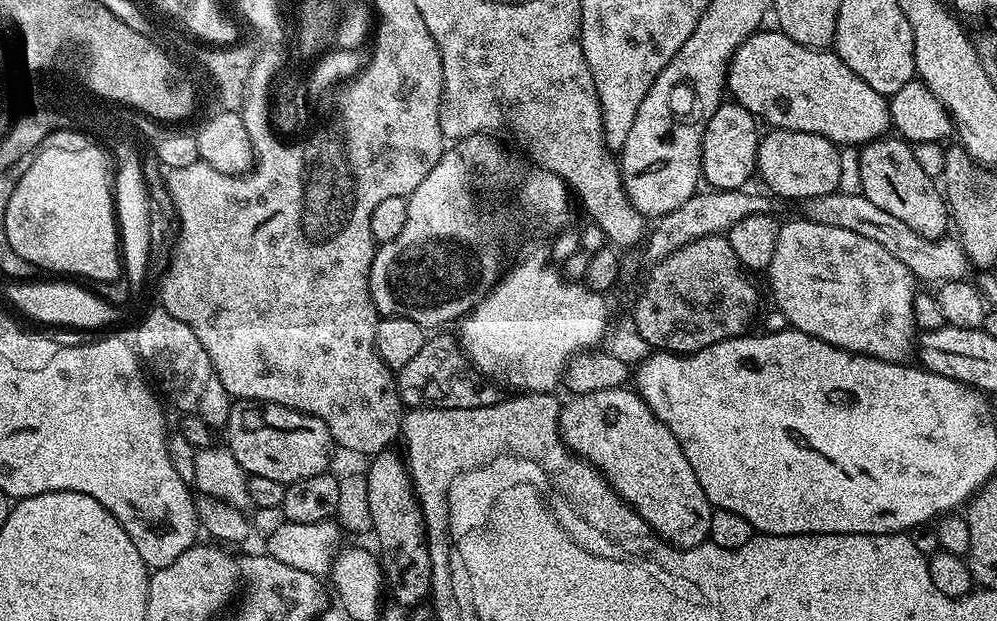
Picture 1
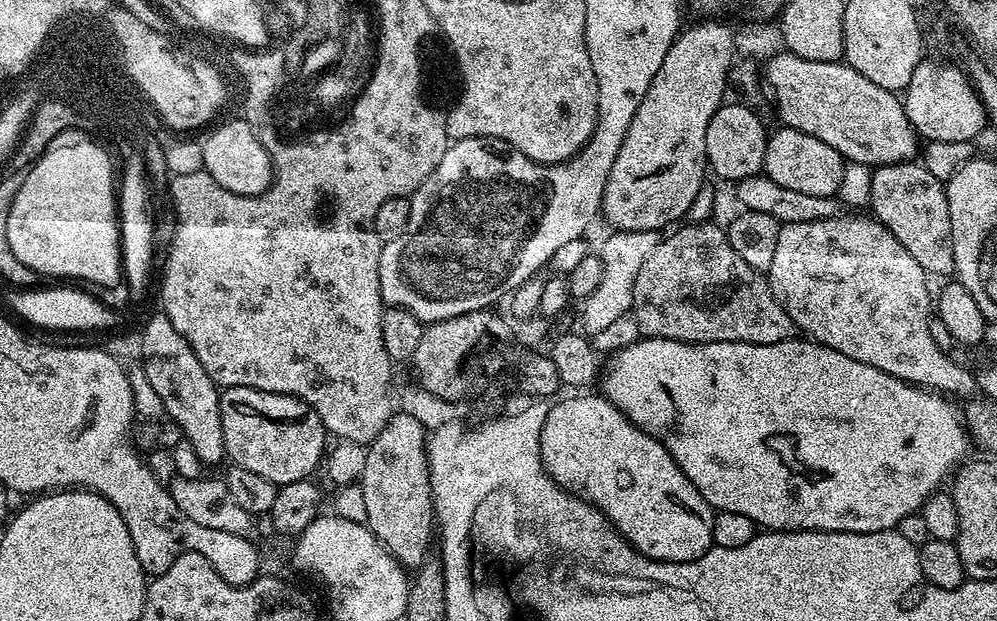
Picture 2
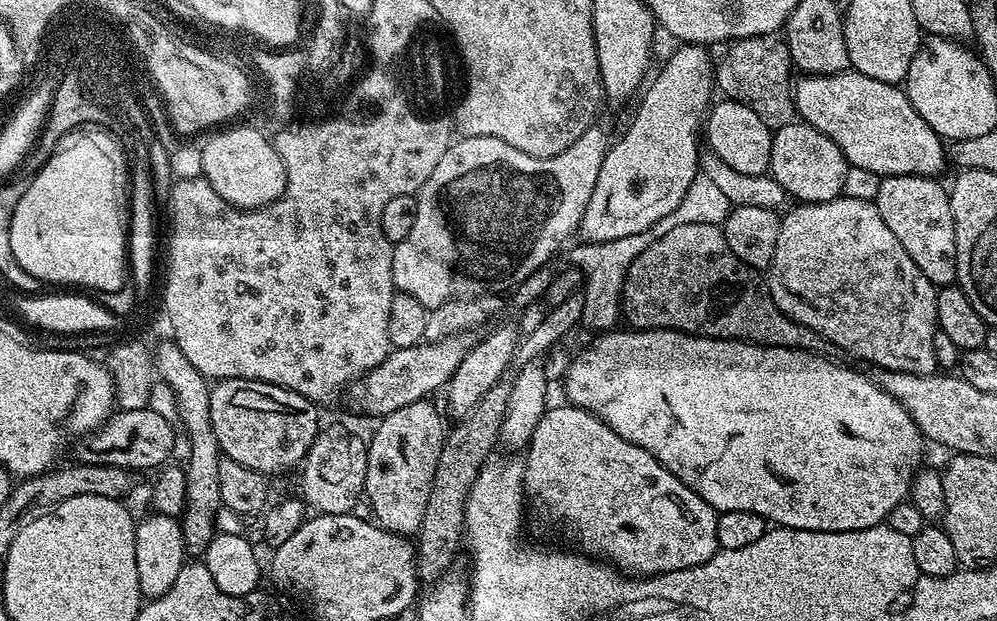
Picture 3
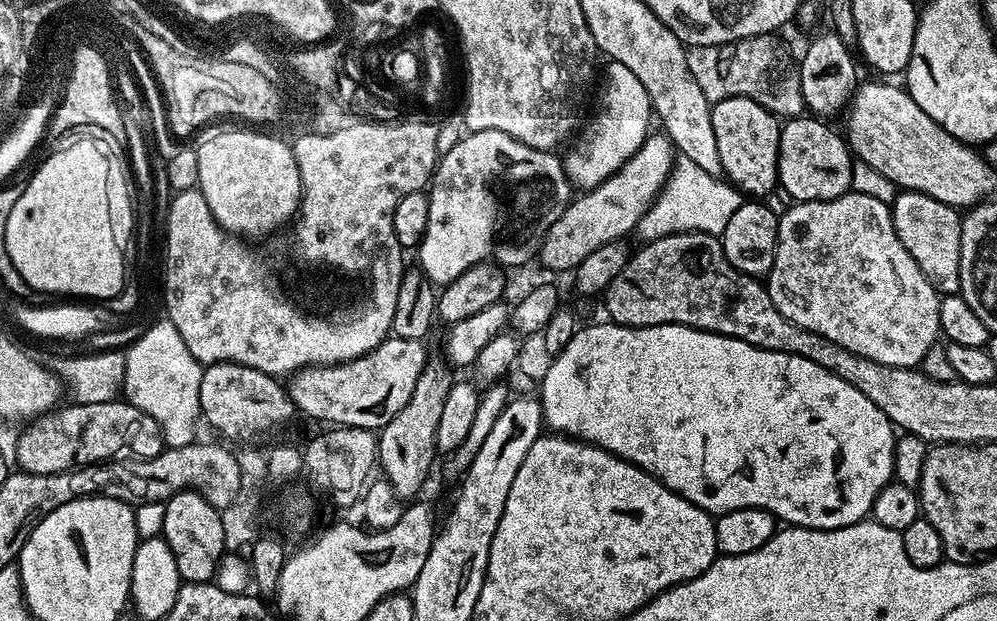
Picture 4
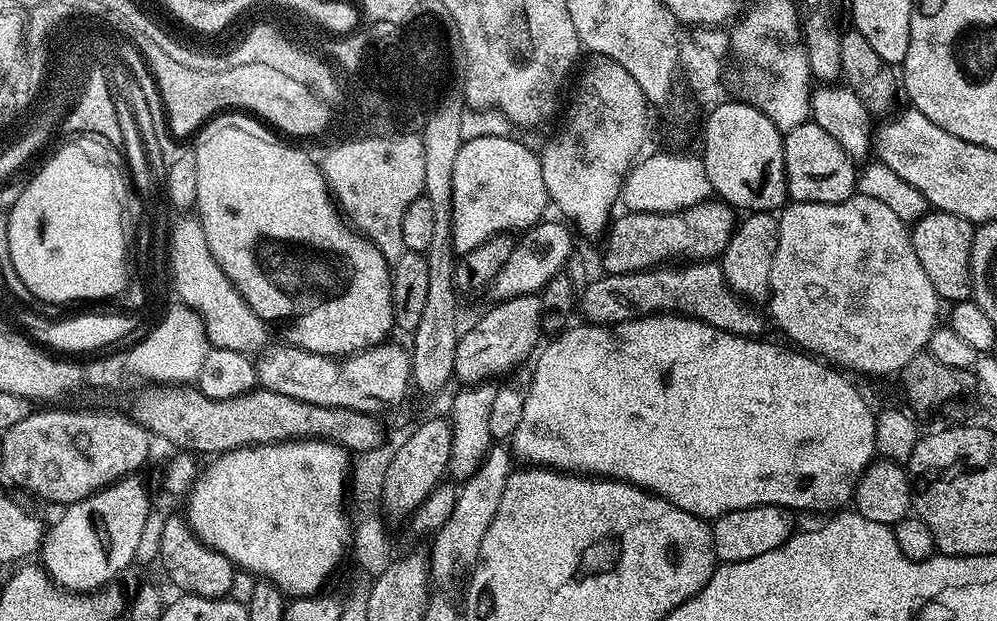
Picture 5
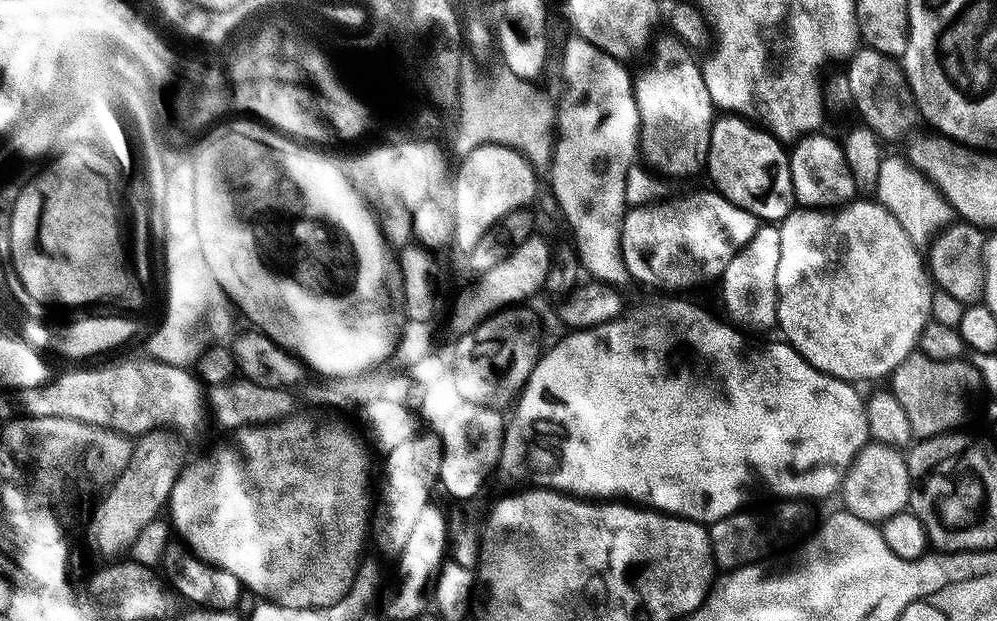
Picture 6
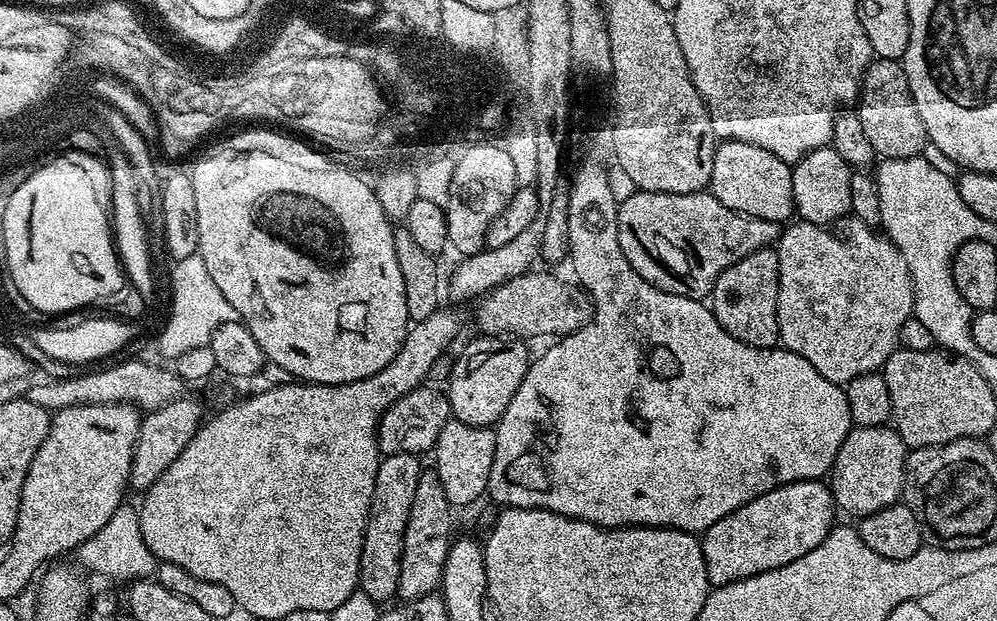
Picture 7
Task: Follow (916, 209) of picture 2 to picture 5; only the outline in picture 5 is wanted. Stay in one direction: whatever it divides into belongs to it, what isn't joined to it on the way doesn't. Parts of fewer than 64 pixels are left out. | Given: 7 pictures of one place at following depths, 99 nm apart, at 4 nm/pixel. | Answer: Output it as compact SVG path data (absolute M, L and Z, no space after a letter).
M935 210L925 212L911 225L910 235L914 254L918 254L918 262L922 262L922 270L926 270L926 278L930 278L941 301L955 302L971 297L970 250L972 249L973 231L972 221L962 218L958 214Z

